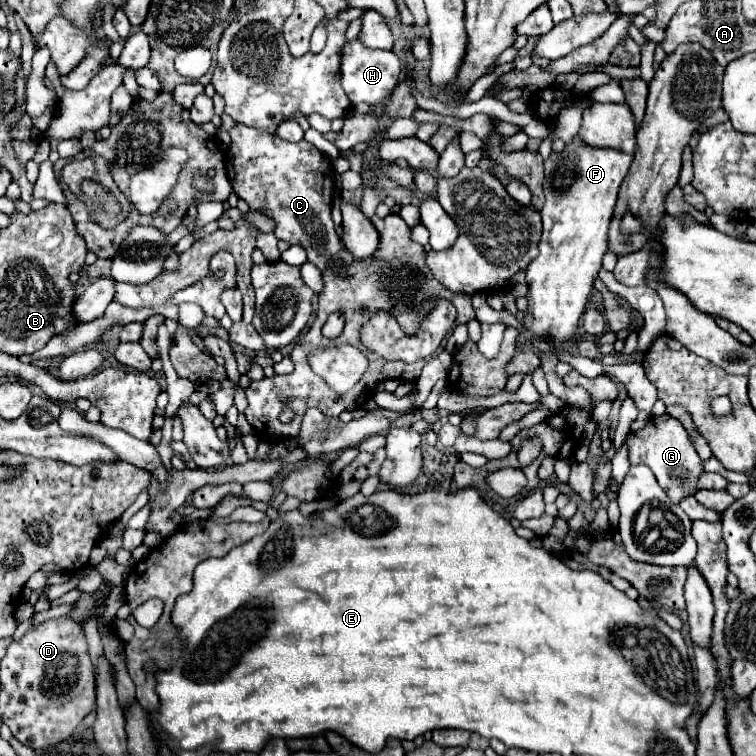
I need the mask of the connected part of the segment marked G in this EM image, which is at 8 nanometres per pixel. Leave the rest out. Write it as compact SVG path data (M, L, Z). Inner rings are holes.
M662 414L662 416L650 416L648 424L636 432L630 432L626 436L626 446L628 446L628 460L632 466L636 464L646 464L658 484L664 488L672 504L678 504L688 492L696 490L696 476L702 472L702 460L692 446L686 428L680 424L680 420Z

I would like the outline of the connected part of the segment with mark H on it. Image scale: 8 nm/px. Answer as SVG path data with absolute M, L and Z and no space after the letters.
M352 40L344 46L344 56L342 56L342 88L346 96L350 98L352 104L358 102L368 102L368 104L380 104L386 98L392 96L396 84L400 82L400 60L394 52L384 52L384 50L370 50L362 46L358 40Z

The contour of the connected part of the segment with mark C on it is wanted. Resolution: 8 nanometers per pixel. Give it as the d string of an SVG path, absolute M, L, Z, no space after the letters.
M234 124L230 136L232 136L232 146L230 152L226 154L224 164L234 192L242 200L246 200L252 210L266 210L266 214L276 220L276 230L274 230L276 238L286 240L288 244L300 244L308 254L308 262L312 262L320 272L332 270L336 276L346 276L346 264L334 262L336 256L344 250L344 246L336 234L330 216L332 196L334 196L334 170L328 156L306 140L286 142L276 136L264 136L264 132L256 132L256 128L248 128L246 124Z

